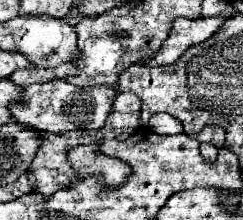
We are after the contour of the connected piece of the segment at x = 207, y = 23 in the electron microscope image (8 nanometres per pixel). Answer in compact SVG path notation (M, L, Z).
M211 16L211 18L199 18L199 20L177 18L163 48L145 64L149 64L149 66L173 64L175 60L179 60L179 56L183 56L183 52L187 48L197 46L197 44L205 42L209 36L213 36L225 20L227 20L225 16Z

